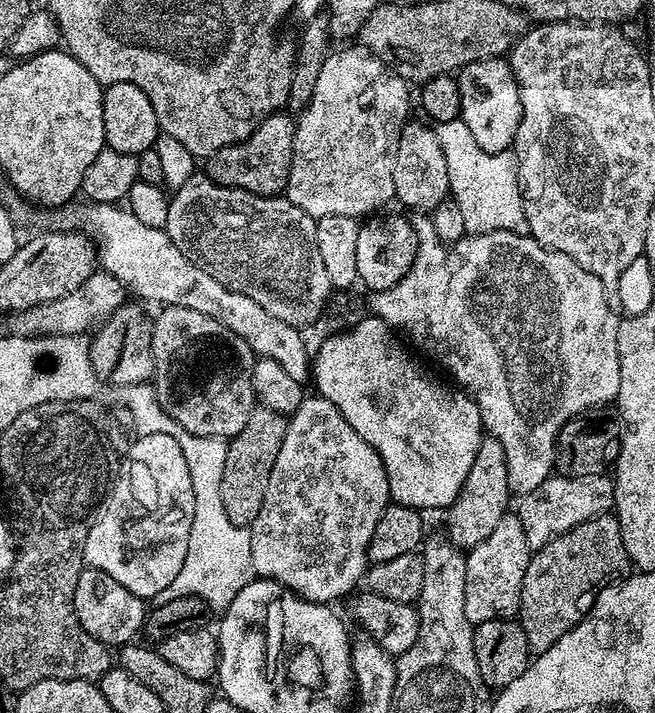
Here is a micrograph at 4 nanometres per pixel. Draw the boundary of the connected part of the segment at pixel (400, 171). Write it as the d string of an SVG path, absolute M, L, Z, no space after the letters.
M414 120L407 121L400 129L392 156L394 198L398 204L400 202L412 208L411 211L424 214L435 211L450 194L449 170L441 143L438 142L435 129L426 126Z

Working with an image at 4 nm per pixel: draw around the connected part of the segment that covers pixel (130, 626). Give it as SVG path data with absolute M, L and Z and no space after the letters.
M84 567L82 574L78 574L78 586L74 590L74 610L82 630L90 634L98 642L109 646L123 646L133 643L136 636L146 624L145 597L130 594L122 582L110 578L97 568Z

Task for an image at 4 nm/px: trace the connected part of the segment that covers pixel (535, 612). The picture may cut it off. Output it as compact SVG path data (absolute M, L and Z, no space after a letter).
M612 514L590 518L574 526L574 530L561 536L554 536L546 546L535 549L526 566L526 578L522 578L522 594L518 613L522 630L526 630L529 653L539 654L550 650L550 646L554 646L558 638L562 638L592 611L598 594L603 588L625 579L629 572L630 561L626 554L626 546L622 542L622 530L615 515Z

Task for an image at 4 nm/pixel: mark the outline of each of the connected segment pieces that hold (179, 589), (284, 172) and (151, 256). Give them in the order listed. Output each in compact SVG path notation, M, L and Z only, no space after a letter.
M151 383L129 384L123 389L123 407L134 414L134 422L138 422L138 434L170 434L182 446L182 454L186 454L186 466L190 466L190 482L194 482L194 522L190 522L190 542L186 546L186 562L182 562L182 570L178 570L178 578L162 590L154 600L156 604L165 604L174 598L183 596L197 596L208 602L209 609L225 610L230 606L238 592L254 579L254 558L250 558L251 531L242 526L234 526L230 518L226 518L226 506L222 506L222 470L226 470L226 454L228 453L228 440L222 436L199 436L190 434L190 430L182 430L170 414L164 412L160 405L160 396Z
M287 111L273 112L242 142L207 157L206 175L213 184L246 190L255 196L280 196L288 187L295 133L296 120Z
M83 203L71 205L72 212L65 214L63 227L83 232L98 253L99 267L113 275L133 297L141 296L136 297L141 301L153 300L156 306L186 306L186 310L198 310L198 314L206 314L214 318L214 322L222 322L226 330L234 330L234 334L238 334L238 338L242 338L257 357L278 362L290 378L301 382L309 379L310 348L308 352L305 333L301 329L274 318L273 314L258 306L254 298L246 298L246 294L222 286L218 278L190 262L186 254L174 246L165 229L142 226L127 207Z

